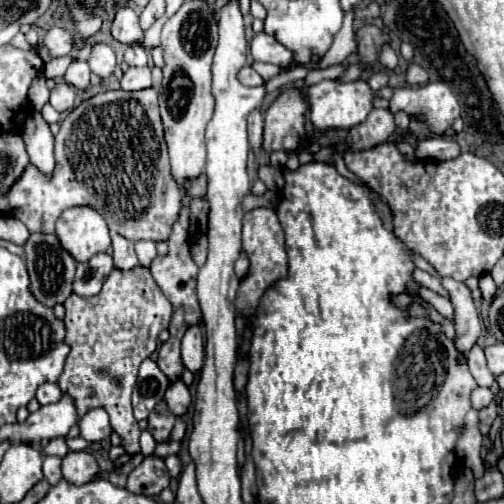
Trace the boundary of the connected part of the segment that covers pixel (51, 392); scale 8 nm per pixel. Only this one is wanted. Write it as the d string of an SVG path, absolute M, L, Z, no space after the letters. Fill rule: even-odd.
M43 384L43 386L37 390L37 400L39 400L39 404L59 402L61 396L63 396L63 392L59 390L57 384Z

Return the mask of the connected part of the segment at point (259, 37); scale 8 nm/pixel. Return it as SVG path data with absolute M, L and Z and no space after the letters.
M259 32L251 40L251 56L257 62L269 62L269 64L277 64L281 68L289 68L295 52L285 48L283 44L279 44L275 40L275 36Z

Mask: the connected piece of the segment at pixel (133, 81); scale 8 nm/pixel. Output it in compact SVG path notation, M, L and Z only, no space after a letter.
M129 68L123 78L121 78L121 88L123 90L143 90L151 86L151 68Z

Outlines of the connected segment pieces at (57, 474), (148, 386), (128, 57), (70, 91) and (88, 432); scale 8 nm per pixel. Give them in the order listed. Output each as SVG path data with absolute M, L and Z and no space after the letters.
M47 456L45 460L43 460L43 476L45 476L45 480L51 484L51 486L55 486L63 476L61 476L61 458L57 458L57 456Z
M147 358L139 368L139 380L133 388L133 410L137 420L147 420L149 412L163 400L169 386L167 376L159 370L157 362Z
M129 46L125 50L125 62L129 66L143 66L143 64L147 64L147 60L149 60L147 58L147 52L141 46Z
M61 82L57 84L55 90L51 90L51 106L59 112L71 110L75 104L75 88L71 88L69 84Z
M105 408L89 410L79 420L79 428L81 428L81 438L85 438L87 442L101 442L101 440L109 438L109 434L113 432Z

